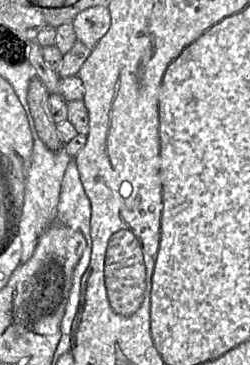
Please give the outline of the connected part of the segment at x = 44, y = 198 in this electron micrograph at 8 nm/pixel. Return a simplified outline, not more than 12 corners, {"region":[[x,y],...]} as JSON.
{"region":[[33,138],[20,225],[20,264],[55,222],[62,180],[73,159]]}

